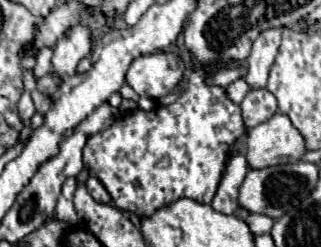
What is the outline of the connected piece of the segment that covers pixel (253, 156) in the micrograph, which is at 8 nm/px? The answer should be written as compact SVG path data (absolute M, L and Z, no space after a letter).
M274 114L270 120L248 130L246 160L250 168L292 164L302 154L304 138L284 114Z

